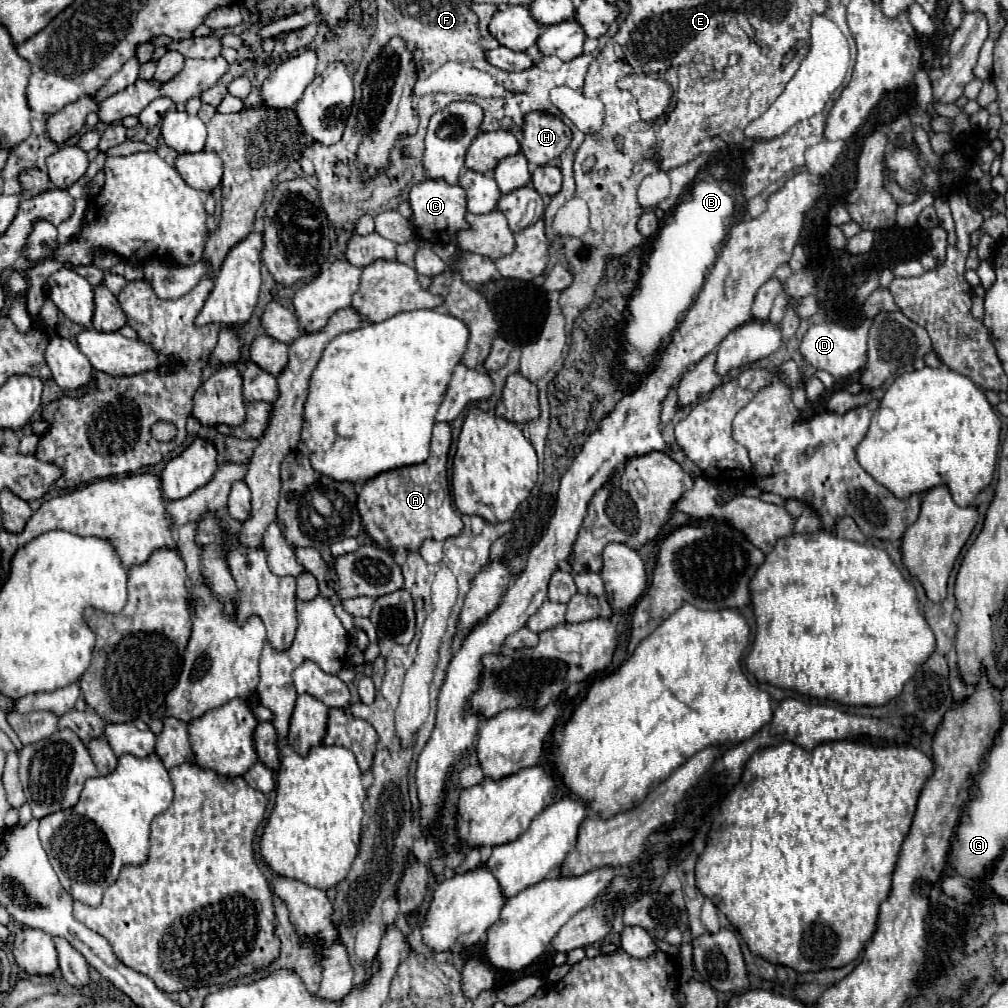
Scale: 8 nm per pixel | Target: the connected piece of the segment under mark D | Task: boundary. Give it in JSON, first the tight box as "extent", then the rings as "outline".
{"extent":[799,323,867,379],"outline":[[[813,323],[803,335],[799,351],[811,367],[823,369],[837,379],[851,379],[861,373],[867,363],[867,327],[847,329],[835,323]]]}

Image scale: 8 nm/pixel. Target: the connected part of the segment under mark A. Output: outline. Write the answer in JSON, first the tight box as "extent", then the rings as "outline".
{"extent":[357,423,463,551],"outline":[[[435,423],[431,453],[427,461],[379,473],[359,487],[357,509],[361,513],[365,531],[371,535],[375,543],[387,549],[405,547],[409,551],[417,551],[427,537],[445,541],[461,533],[463,521],[453,511],[449,481],[447,481],[449,447],[451,447],[451,425]]]}

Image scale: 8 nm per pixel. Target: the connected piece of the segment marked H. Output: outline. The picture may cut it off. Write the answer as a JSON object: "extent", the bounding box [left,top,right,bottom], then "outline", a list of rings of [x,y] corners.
{"extent":[521,113,571,165],"outline":[[[529,113],[523,135],[521,153],[531,165],[555,161],[571,143],[571,129],[551,113]]]}

